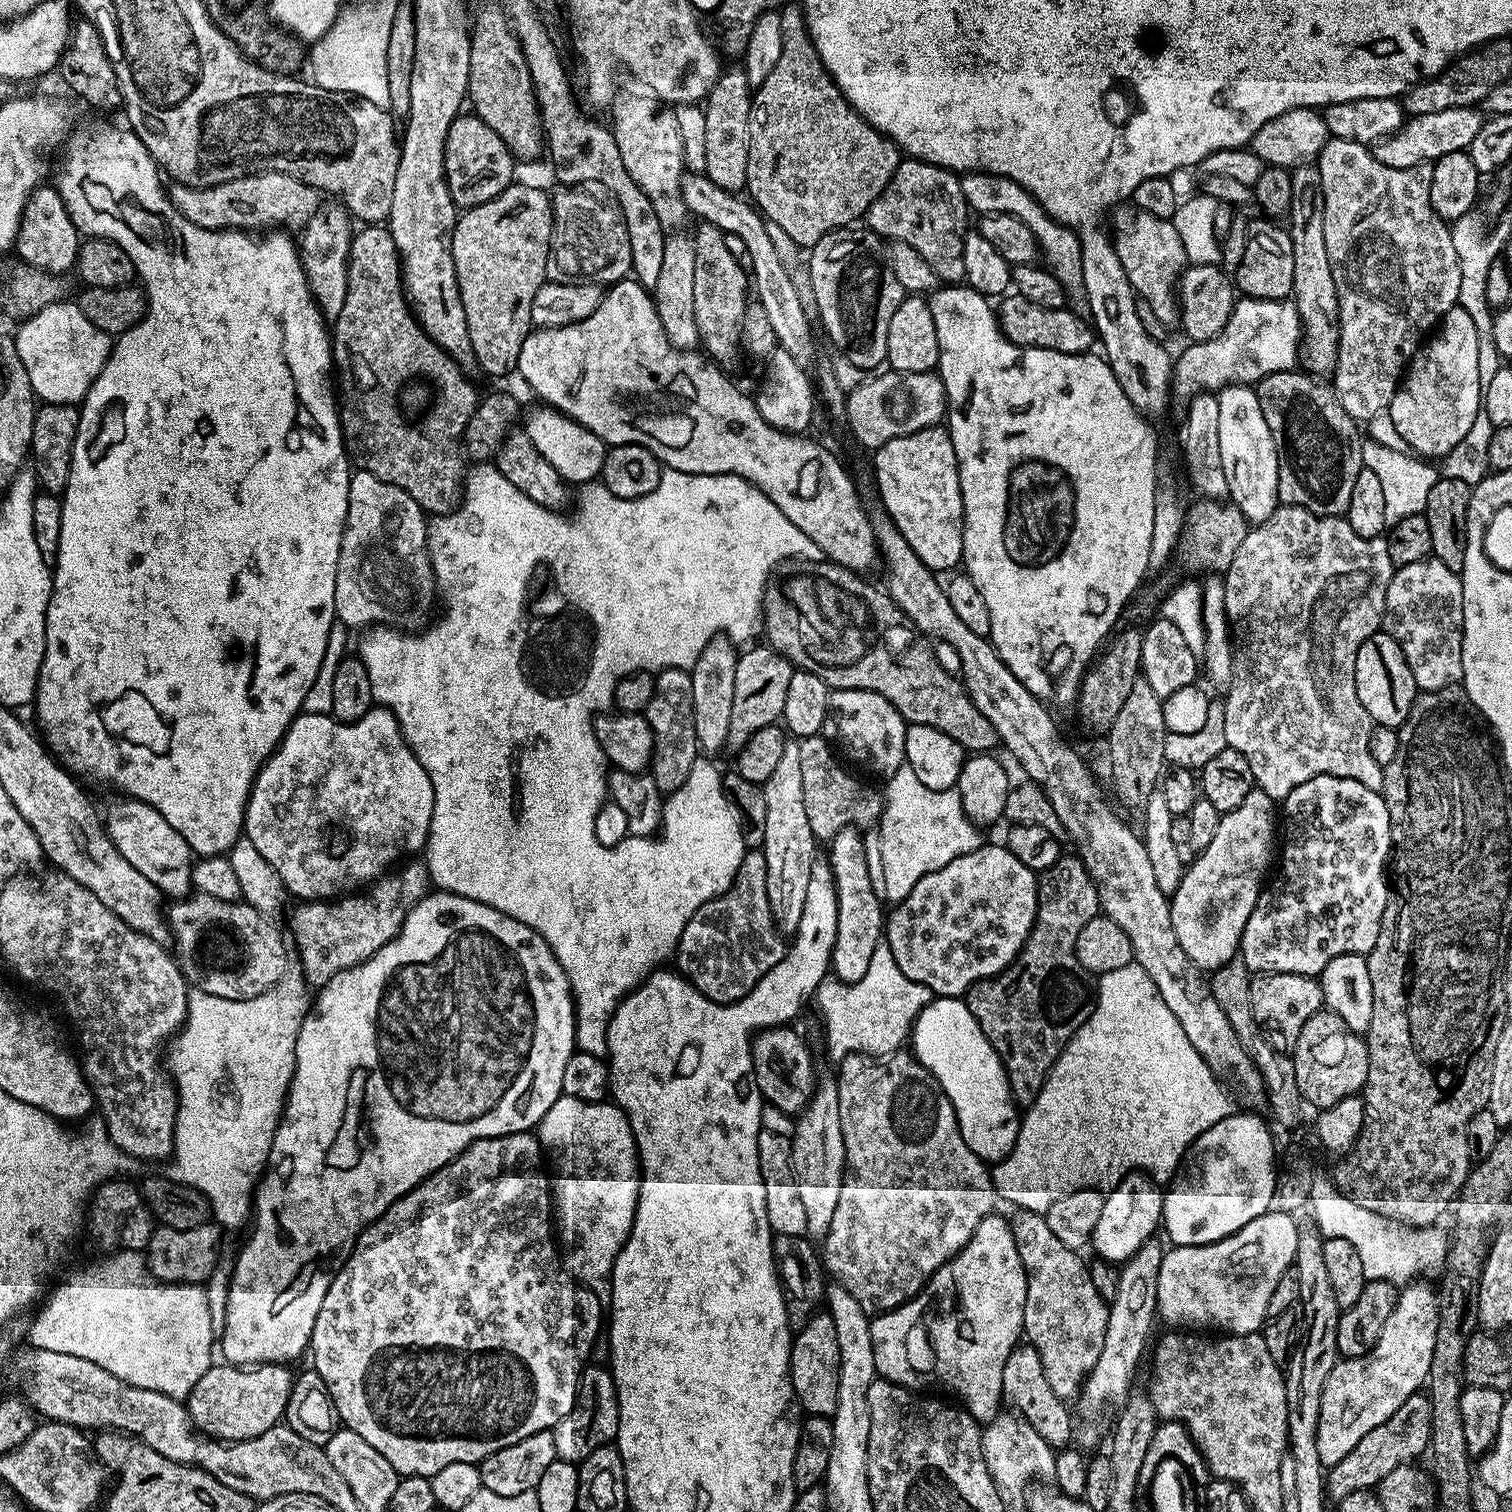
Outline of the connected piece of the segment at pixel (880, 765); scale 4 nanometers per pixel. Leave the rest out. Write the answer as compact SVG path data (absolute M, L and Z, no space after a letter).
M838 688L828 693L827 727L832 728L830 740L842 753L845 761L853 760L861 764L868 772L876 776L889 778L900 766L906 763L906 730L908 724L894 710L894 706L882 694L870 690L854 690L853 688Z

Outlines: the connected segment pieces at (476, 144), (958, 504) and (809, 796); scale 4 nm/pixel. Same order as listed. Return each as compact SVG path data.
M461 114L450 126L450 134L446 138L446 150L444 151L444 172L448 175L448 189L450 198L456 203L457 209L467 210L474 206L482 206L482 202L490 202L502 190L506 190L513 183L512 164L514 157L512 152L474 114Z
M937 426L918 430L886 442L875 449L876 488L880 491L879 503L888 517L896 524L896 529L906 538L906 542L918 554L918 558L933 572L943 574L947 568L961 563L964 558L964 503L960 489L960 475L954 454L954 442L947 427Z
M823 735L805 736L799 741L799 746L806 822L810 822L810 830L817 841L831 842L844 828L871 829L879 821L884 808L881 789L871 788L870 785L863 784L858 777L851 776L843 768L845 765L838 759L833 745Z

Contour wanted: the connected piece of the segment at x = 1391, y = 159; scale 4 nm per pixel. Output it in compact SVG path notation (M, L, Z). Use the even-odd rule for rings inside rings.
M1479 107L1452 108L1437 113L1422 114L1405 119L1403 126L1392 136L1375 145L1374 155L1378 162L1395 168L1417 168L1419 164L1432 164L1446 154L1463 152L1474 142L1474 134L1482 130L1485 117Z

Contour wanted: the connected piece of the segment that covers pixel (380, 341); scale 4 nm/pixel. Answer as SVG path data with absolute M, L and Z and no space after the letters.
M372 226L368 232L368 253L364 256L364 268L356 266L348 269L348 293L346 294L346 306L342 306L340 319L334 324L334 339L332 341L332 358L338 369L338 411L340 414L340 431L344 433L344 446L350 457L351 463L357 469L374 474L387 484L398 486L418 502L418 506L428 514L447 514L455 512L462 499L462 485L466 475L466 453L462 447L464 431L470 422L470 418L476 413L478 395L472 389L469 373L457 364L446 350L442 350L426 335L416 321L415 315L406 299L404 290L404 277L400 271L400 255L396 253L394 238L388 232L387 227Z

